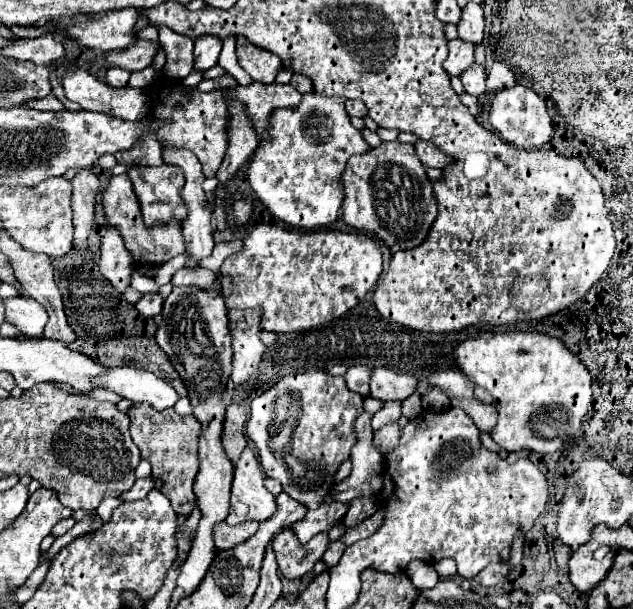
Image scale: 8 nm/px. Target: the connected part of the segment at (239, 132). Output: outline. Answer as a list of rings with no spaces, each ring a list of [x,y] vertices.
[[[230,103],[232,121],[230,121],[230,145],[226,151],[226,157],[216,173],[216,179],[220,181],[220,187],[224,187],[230,179],[236,177],[236,173],[244,167],[248,167],[248,161],[258,149],[258,137],[252,129],[252,123],[244,115],[244,109],[240,103]]]

